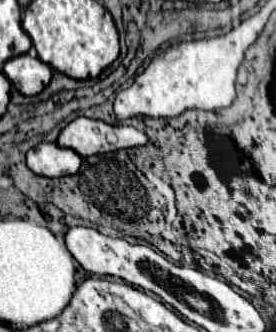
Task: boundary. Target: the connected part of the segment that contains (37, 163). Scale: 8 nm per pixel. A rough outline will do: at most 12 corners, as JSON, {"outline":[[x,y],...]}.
{"outline":[[41,142],[27,152],[27,168],[37,176],[75,174],[81,156]]}

